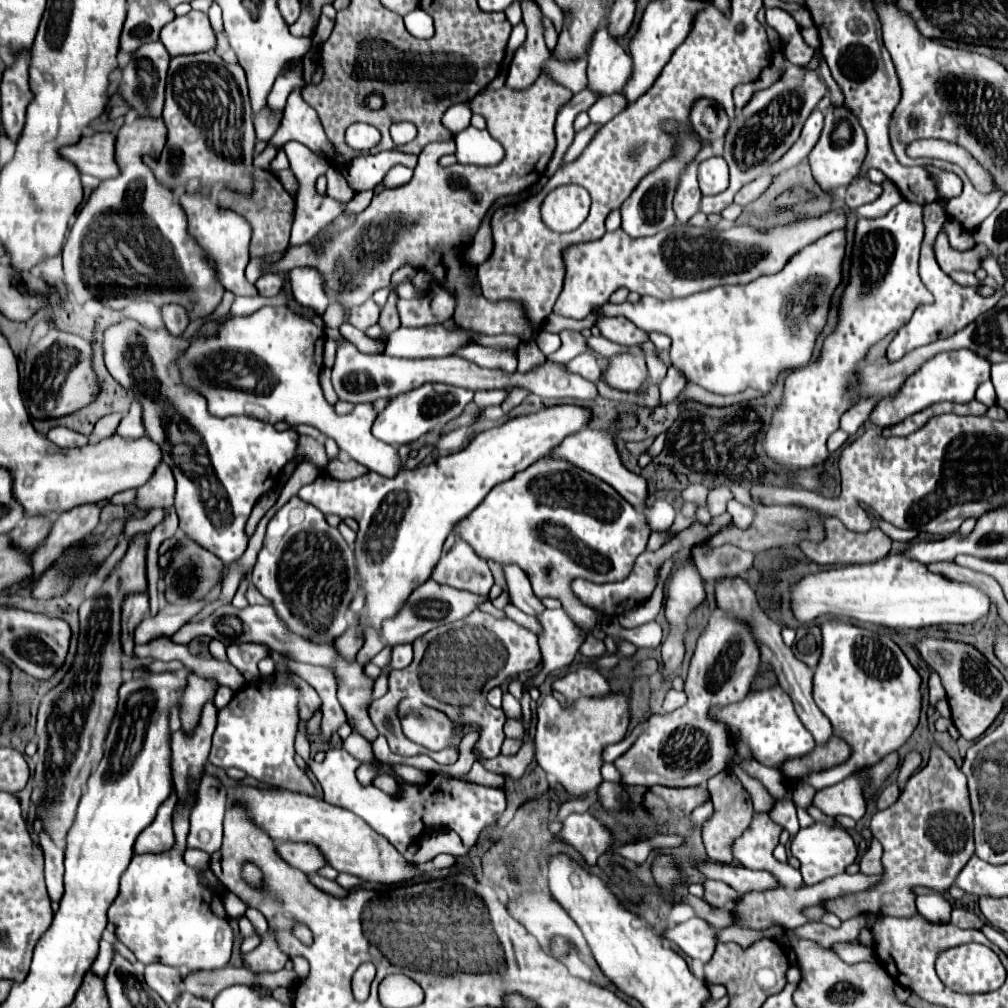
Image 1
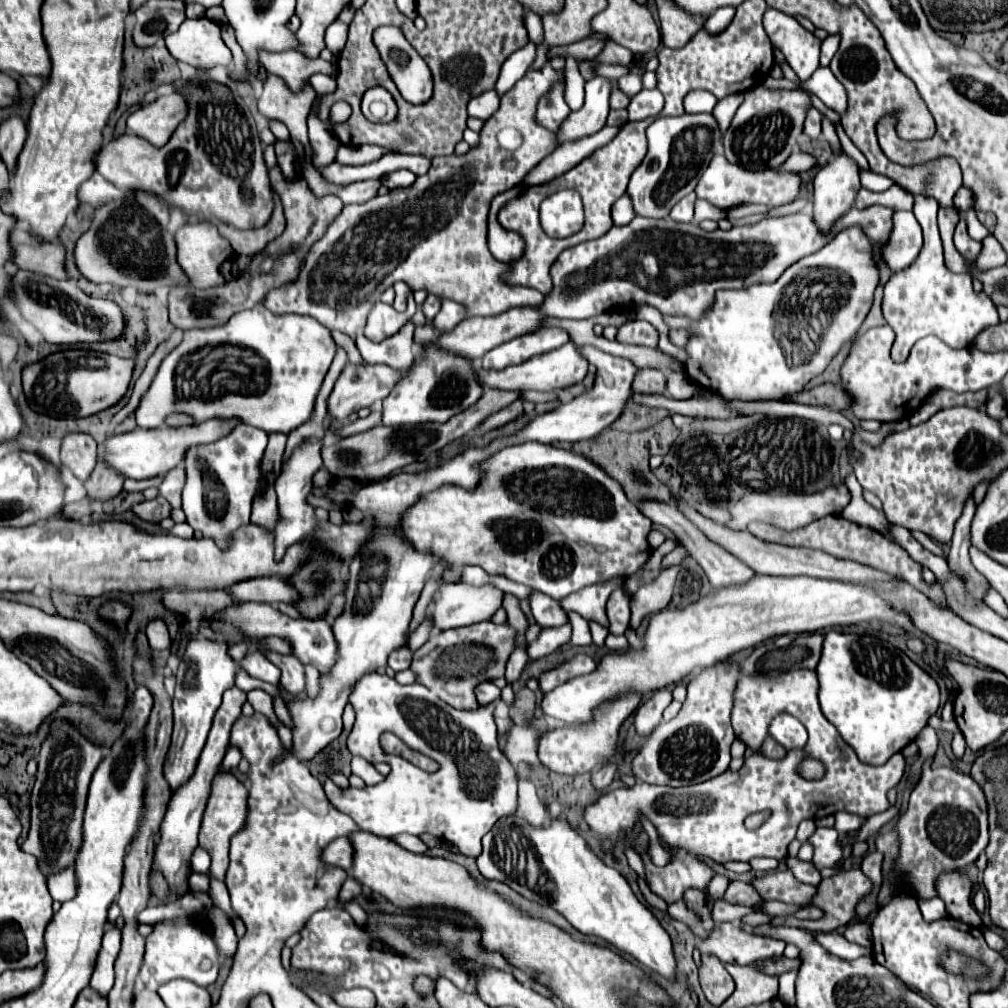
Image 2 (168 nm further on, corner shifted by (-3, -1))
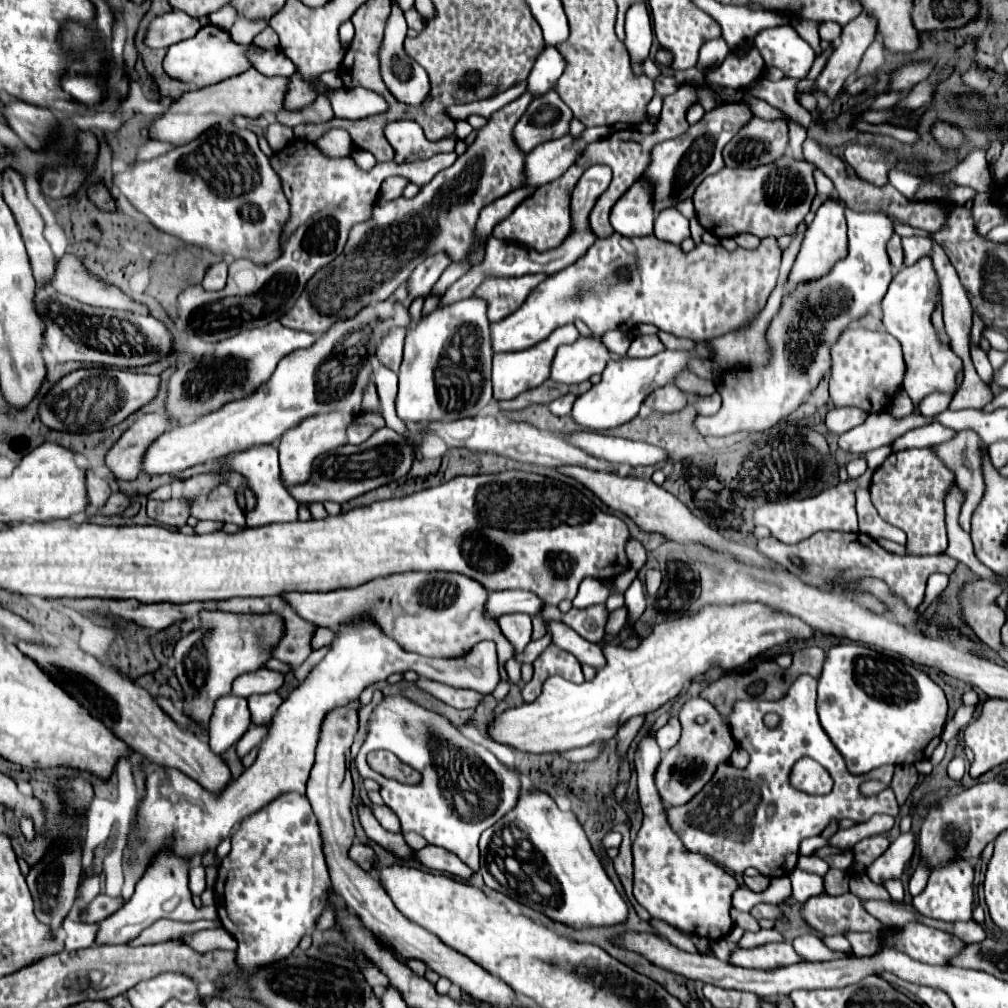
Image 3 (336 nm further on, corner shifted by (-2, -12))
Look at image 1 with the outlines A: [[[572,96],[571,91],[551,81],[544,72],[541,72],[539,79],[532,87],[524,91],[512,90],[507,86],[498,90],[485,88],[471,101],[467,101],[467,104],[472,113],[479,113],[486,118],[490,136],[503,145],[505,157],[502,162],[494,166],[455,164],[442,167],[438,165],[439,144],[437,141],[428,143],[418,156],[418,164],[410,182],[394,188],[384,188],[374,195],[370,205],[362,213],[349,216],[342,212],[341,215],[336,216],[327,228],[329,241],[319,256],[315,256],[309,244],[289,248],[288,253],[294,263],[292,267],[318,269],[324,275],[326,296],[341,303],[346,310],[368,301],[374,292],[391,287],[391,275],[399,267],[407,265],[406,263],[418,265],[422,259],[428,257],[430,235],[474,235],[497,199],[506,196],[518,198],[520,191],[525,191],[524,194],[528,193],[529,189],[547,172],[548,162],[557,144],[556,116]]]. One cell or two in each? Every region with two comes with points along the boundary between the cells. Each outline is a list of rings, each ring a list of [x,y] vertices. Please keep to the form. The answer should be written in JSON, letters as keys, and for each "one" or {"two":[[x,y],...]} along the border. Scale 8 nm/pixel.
{"A":"one"}

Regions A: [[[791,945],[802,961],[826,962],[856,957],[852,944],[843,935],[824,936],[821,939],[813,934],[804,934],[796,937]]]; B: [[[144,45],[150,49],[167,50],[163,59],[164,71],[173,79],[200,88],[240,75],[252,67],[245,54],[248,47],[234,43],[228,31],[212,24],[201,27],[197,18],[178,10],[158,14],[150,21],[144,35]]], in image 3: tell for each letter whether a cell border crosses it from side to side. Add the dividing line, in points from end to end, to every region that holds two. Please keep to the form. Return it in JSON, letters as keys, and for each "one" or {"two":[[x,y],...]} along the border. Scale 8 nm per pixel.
{"A":{"two":[[821,940],[830,948],[852,952]]},"B":{"two":[[201,27],[192,36],[180,40],[166,49]]}}

